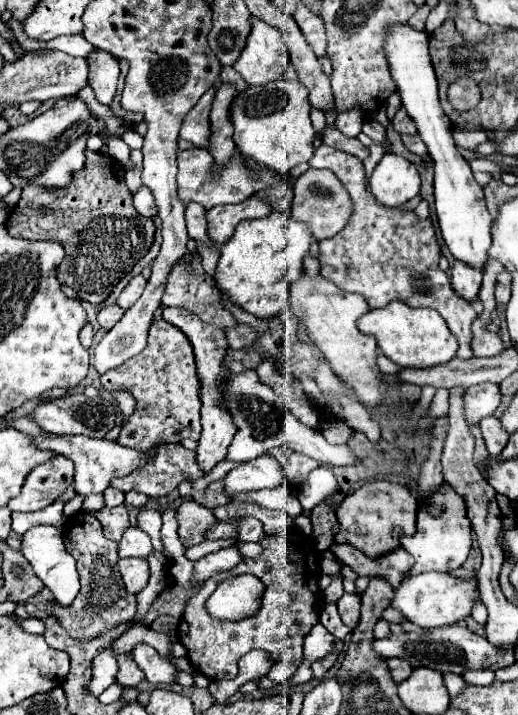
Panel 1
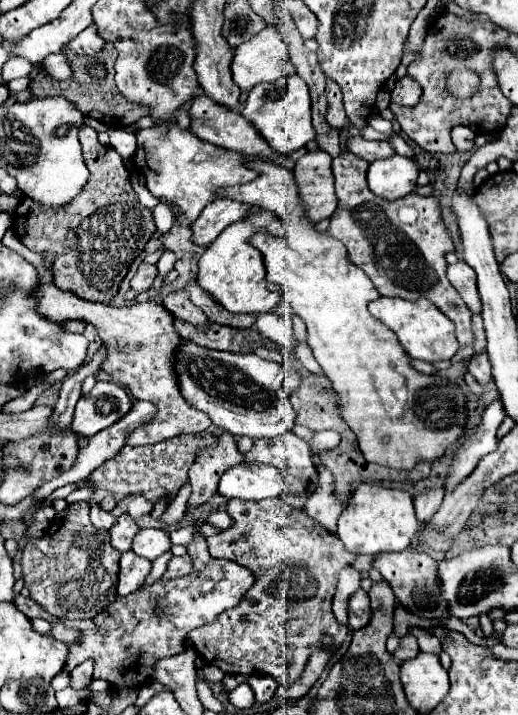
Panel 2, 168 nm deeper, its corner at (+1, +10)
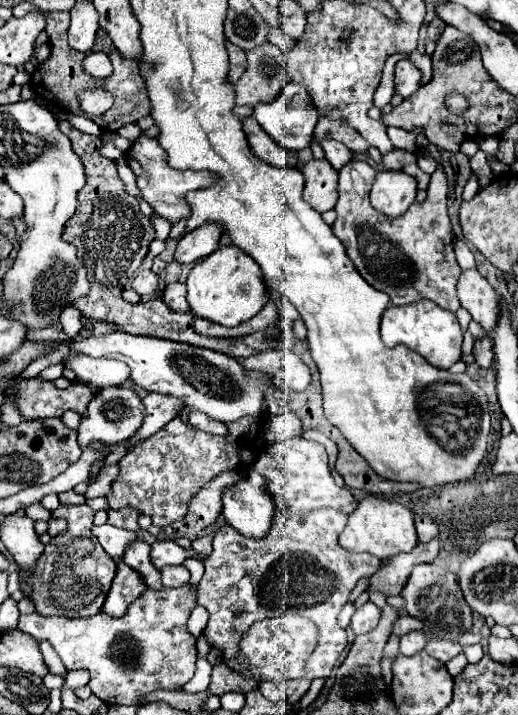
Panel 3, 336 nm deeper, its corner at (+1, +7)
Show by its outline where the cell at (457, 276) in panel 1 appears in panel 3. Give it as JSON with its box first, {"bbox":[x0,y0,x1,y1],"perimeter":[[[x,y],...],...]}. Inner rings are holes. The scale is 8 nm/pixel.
{"bbox":[457,270,499,334],"perimeter":[[[463,270],[457,294],[461,300],[461,306],[467,308],[487,334],[495,332],[495,324],[499,320],[499,294],[493,290],[493,286],[475,270]]]}

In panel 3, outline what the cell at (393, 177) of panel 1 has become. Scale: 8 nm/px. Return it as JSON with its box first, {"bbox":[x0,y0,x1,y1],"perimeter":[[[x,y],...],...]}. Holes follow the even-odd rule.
{"bbox":[371,170,417,218],"perimeter":[[[395,170],[377,172],[371,190],[371,206],[387,218],[399,218],[415,202],[415,192],[417,182],[413,176]]]}

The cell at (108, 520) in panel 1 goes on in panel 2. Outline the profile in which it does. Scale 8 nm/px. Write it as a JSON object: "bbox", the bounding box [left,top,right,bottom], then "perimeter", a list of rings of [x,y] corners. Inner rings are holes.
{"bbox":[109,513,137,551],"perimeter":[[[123,513],[115,519],[115,525],[109,529],[111,533],[111,545],[117,551],[129,551],[131,549],[131,537],[137,533],[137,523],[131,519],[129,513]]]}

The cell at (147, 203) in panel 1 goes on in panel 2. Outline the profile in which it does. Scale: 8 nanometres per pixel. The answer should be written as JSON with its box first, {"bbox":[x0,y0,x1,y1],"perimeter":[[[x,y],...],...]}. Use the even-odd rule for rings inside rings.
{"bbox":[151,203,175,233],"perimeter":[[[159,203],[157,207],[153,207],[151,213],[153,213],[155,225],[157,225],[157,229],[159,229],[161,233],[167,233],[167,231],[171,229],[171,225],[175,223],[175,217],[173,217],[171,209],[167,209],[167,205],[163,205],[163,203]]]}

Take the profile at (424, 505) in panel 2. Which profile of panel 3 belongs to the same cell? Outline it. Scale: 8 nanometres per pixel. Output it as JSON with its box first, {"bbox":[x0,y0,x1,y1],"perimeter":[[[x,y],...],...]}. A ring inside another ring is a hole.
{"bbox":[415,514,437,542],"perimeter":[[[423,514],[415,516],[415,530],[417,530],[419,542],[429,542],[437,536],[437,526],[429,516],[423,516]]]}

